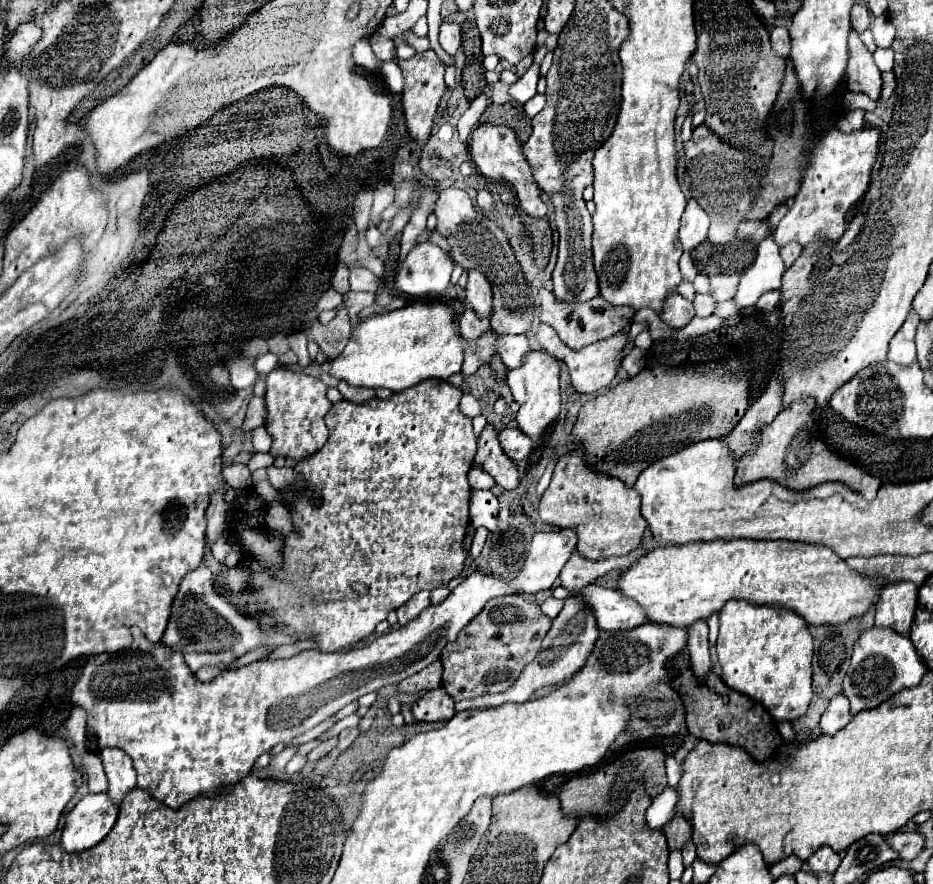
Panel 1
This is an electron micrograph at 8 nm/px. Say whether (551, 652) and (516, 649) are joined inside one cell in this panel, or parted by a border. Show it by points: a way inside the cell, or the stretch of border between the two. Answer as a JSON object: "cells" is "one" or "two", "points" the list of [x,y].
{"cells":"two","points":[[485,694],[503,693],[514,684],[514,681],[517,681],[526,665],[529,665],[536,658],[543,640],[551,629],[553,620]]}

